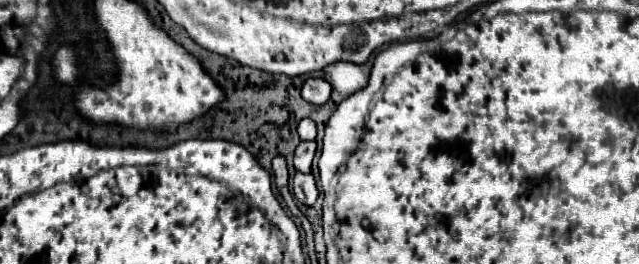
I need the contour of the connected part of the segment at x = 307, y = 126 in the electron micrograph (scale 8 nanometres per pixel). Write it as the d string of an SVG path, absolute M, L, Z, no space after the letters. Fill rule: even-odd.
M302 119L298 125L300 139L316 139L316 123L312 119Z

